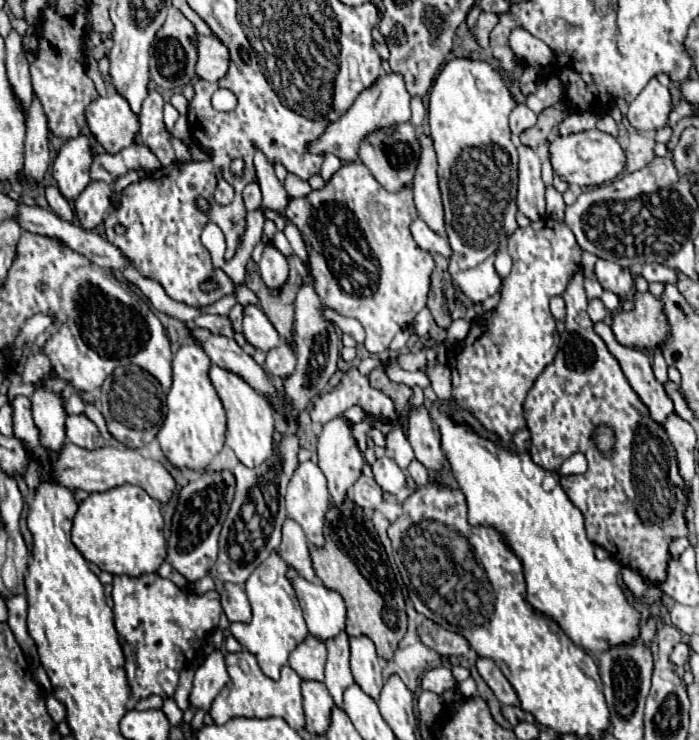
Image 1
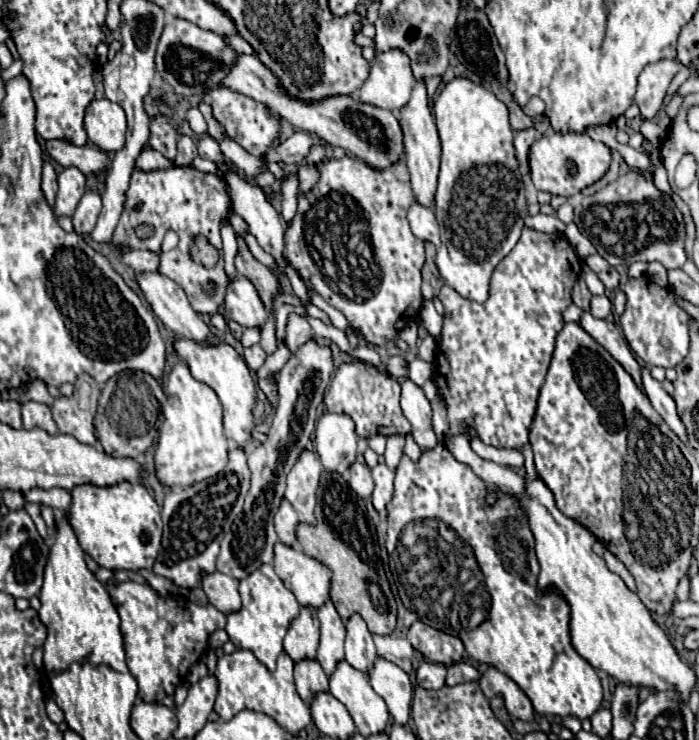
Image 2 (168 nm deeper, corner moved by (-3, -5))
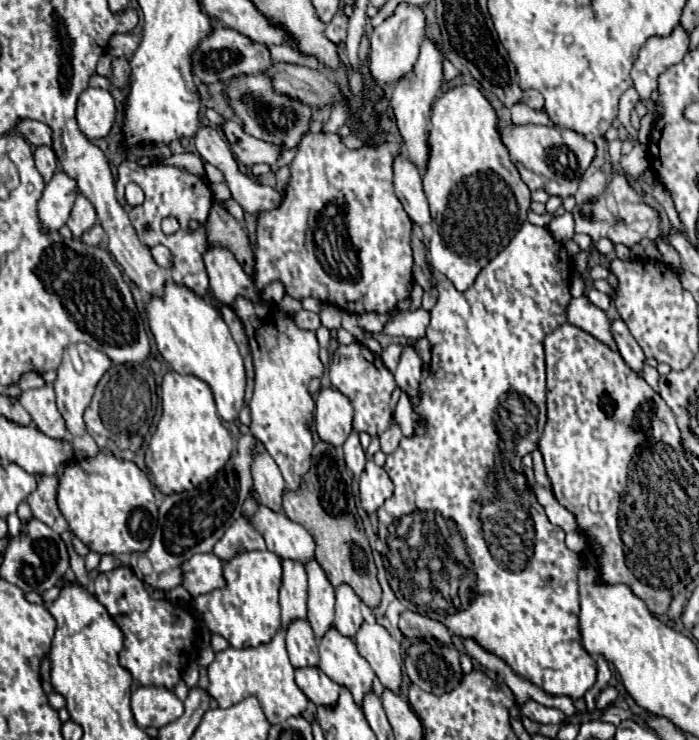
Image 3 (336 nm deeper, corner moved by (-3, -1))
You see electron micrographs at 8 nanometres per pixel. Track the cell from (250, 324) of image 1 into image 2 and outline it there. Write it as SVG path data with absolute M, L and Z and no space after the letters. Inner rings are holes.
M238 278L236 282L230 282L224 310L226 316L236 320L242 328L262 328L268 320L268 312L256 288L246 278Z

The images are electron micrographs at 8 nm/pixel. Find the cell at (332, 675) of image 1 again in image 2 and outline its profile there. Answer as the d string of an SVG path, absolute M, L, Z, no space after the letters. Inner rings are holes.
M330 600L318 610L318 618L320 618L320 648L316 660L324 668L326 676L332 676L336 666L344 660L346 626Z

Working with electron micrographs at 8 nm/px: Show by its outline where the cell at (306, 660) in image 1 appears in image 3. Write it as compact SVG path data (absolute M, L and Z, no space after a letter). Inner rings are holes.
M282 560L282 584L280 584L280 606L282 626L288 626L292 618L306 618L306 570L296 560Z

